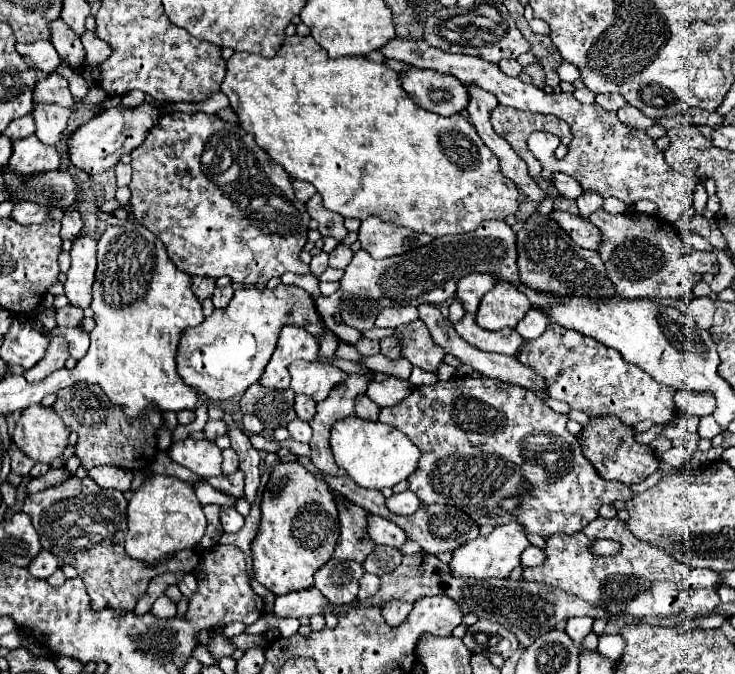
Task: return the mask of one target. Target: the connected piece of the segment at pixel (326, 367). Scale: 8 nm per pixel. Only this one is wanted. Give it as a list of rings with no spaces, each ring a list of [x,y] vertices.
[[[299,360],[289,366],[289,372],[291,372],[291,388],[297,394],[307,394],[315,402],[325,400],[329,396],[329,390],[333,390],[333,386],[337,386],[347,378],[343,370],[325,362]]]

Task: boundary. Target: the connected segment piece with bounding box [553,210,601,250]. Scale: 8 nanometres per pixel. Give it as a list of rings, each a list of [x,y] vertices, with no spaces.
[[[555,210],[553,212],[553,220],[557,220],[561,224],[561,228],[581,248],[589,248],[589,250],[597,250],[599,248],[599,244],[601,244],[601,232],[591,222],[583,220],[581,216],[573,216],[569,212],[561,212],[561,210]]]

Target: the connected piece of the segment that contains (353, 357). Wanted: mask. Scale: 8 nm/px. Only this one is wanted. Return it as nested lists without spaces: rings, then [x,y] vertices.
[[[339,342],[337,344],[337,350],[335,350],[335,356],[337,358],[345,358],[345,360],[351,360],[351,362],[359,362],[359,352],[355,346],[351,344],[345,344],[345,342]]]

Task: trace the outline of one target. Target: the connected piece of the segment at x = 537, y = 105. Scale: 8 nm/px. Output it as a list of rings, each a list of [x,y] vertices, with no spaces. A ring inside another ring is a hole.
[[[399,38],[391,40],[387,46],[381,48],[381,52],[385,54],[385,58],[393,58],[393,60],[401,60],[409,66],[415,66],[415,68],[431,68],[431,70],[437,70],[441,74],[451,74],[455,76],[461,84],[465,86],[481,86],[483,90],[489,90],[499,104],[503,106],[511,106],[511,108],[517,108],[517,110],[529,110],[529,112],[541,112],[541,114],[553,114],[561,120],[565,120],[571,128],[571,134],[573,134],[573,140],[569,144],[569,152],[563,160],[557,160],[553,162],[553,166],[557,170],[553,172],[564,172],[573,176],[579,186],[583,190],[593,190],[597,192],[599,196],[603,198],[619,198],[621,202],[625,202],[627,206],[633,206],[635,202],[639,200],[651,200],[657,204],[657,212],[663,220],[667,220],[669,224],[673,224],[675,220],[679,220],[679,216],[683,216],[691,206],[693,206],[693,194],[695,194],[695,186],[697,186],[697,178],[695,176],[685,176],[685,174],[679,174],[675,172],[673,168],[669,168],[665,164],[665,158],[663,158],[663,152],[655,146],[655,142],[645,134],[645,132],[639,132],[639,130],[631,130],[629,126],[625,126],[615,112],[609,112],[605,108],[601,108],[599,104],[591,104],[591,106],[585,106],[581,102],[577,102],[573,98],[573,94],[567,94],[567,92],[553,92],[553,94],[547,94],[543,92],[541,88],[535,88],[531,84],[525,84],[521,82],[519,78],[509,78],[507,74],[503,74],[499,70],[497,64],[491,64],[487,60],[481,60],[481,58],[475,58],[475,56],[465,56],[465,54],[451,54],[451,52],[443,52],[443,50],[437,50],[429,44],[425,44],[425,40],[419,40],[419,42],[403,42]]]

